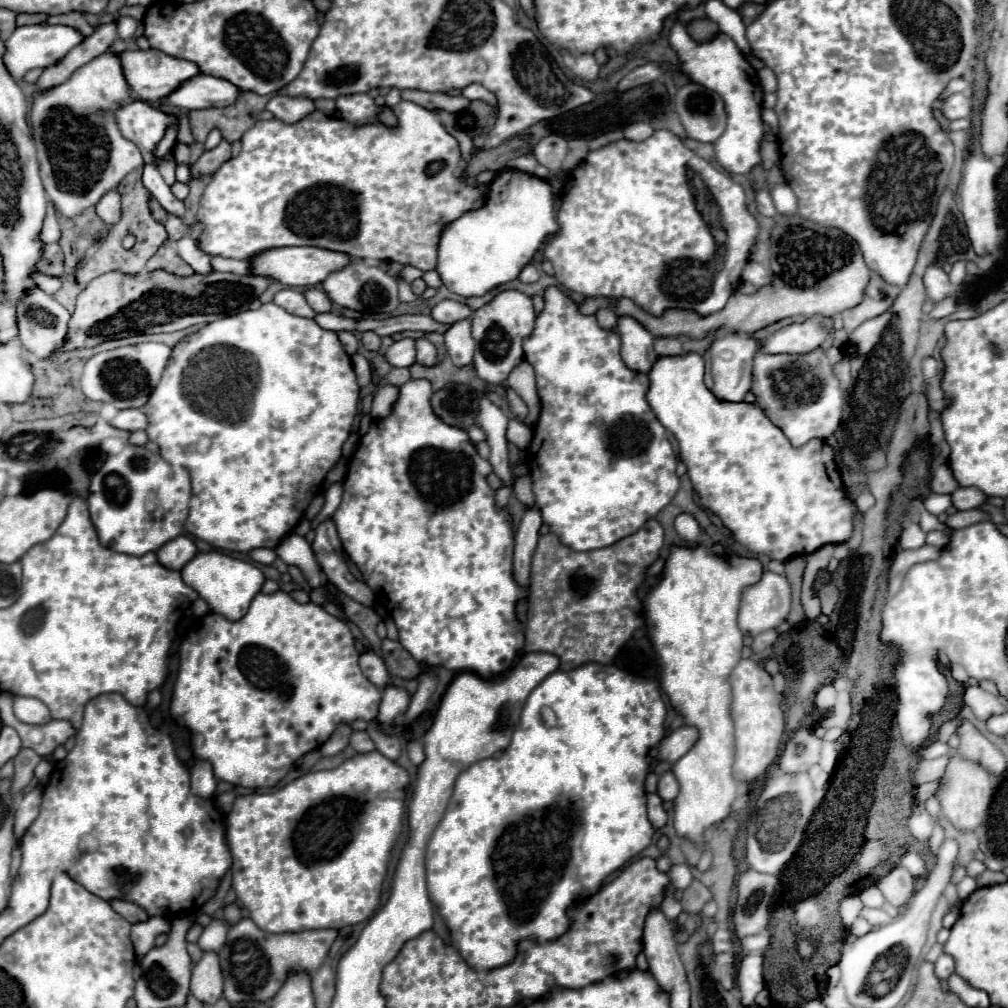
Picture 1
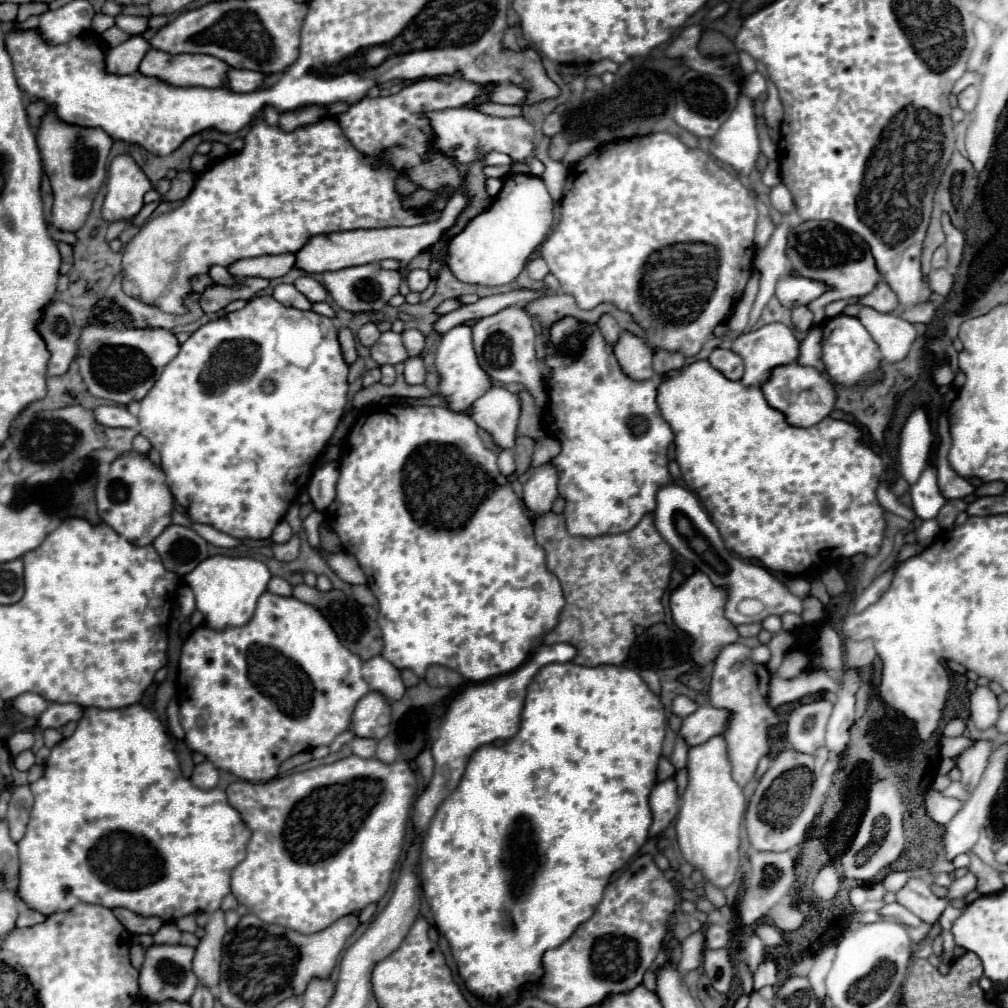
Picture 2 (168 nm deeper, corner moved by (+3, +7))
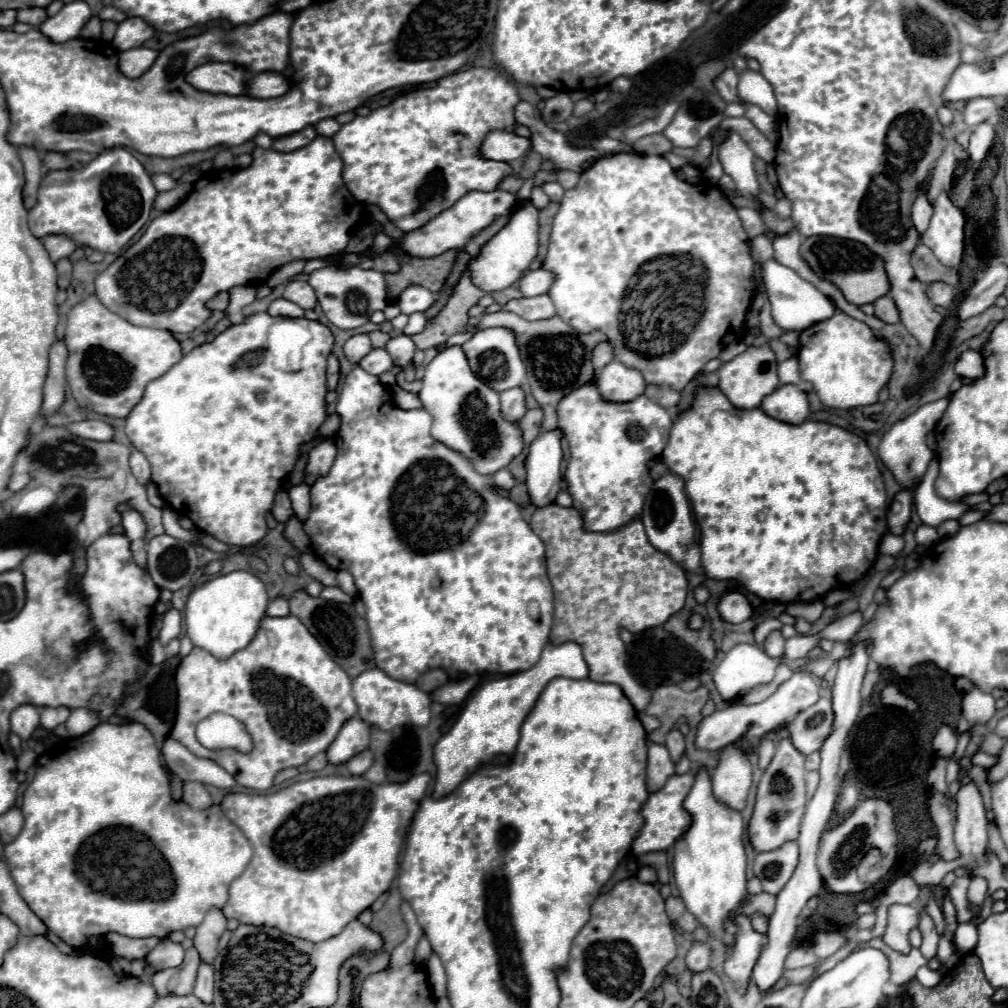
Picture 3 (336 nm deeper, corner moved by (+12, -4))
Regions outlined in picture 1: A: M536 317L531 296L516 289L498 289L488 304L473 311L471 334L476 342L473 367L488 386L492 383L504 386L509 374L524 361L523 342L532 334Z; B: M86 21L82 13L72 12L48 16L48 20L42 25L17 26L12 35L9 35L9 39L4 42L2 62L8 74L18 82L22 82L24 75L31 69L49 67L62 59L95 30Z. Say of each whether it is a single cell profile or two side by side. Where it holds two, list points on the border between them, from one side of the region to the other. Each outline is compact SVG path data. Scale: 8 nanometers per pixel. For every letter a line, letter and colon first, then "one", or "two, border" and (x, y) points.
A: one
B: two, border (46, 21), (48, 24), (71, 26), (84, 37)

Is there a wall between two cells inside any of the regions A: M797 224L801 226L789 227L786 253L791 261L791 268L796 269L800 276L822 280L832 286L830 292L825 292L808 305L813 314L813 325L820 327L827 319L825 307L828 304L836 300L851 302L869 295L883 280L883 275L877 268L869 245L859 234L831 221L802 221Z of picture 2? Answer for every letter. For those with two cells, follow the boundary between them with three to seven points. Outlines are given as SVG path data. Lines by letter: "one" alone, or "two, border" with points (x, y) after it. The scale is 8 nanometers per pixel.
A: one

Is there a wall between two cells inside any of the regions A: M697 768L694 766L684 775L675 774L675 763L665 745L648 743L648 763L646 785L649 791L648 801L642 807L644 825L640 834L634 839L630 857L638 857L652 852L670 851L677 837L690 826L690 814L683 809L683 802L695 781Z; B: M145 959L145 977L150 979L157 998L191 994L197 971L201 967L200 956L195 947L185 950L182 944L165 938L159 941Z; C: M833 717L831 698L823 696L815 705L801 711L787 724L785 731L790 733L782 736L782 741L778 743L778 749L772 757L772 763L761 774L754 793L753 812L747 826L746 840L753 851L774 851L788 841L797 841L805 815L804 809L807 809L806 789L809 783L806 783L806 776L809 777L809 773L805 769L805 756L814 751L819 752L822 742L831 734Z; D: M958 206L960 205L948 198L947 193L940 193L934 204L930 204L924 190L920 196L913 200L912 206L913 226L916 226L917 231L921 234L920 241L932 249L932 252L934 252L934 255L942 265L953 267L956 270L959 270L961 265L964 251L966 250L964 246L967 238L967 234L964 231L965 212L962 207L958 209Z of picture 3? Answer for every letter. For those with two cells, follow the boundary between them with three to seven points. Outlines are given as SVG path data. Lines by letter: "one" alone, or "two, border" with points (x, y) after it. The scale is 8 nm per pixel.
A: two, border (675, 774), (657, 790), (649, 793)
B: two, border (185, 950), (181, 963), (177, 966), (157, 970), (149, 978)
C: two, border (787, 735), (791, 744), (805, 755)
D: two, border (933, 204), (932, 216), (922, 234)

